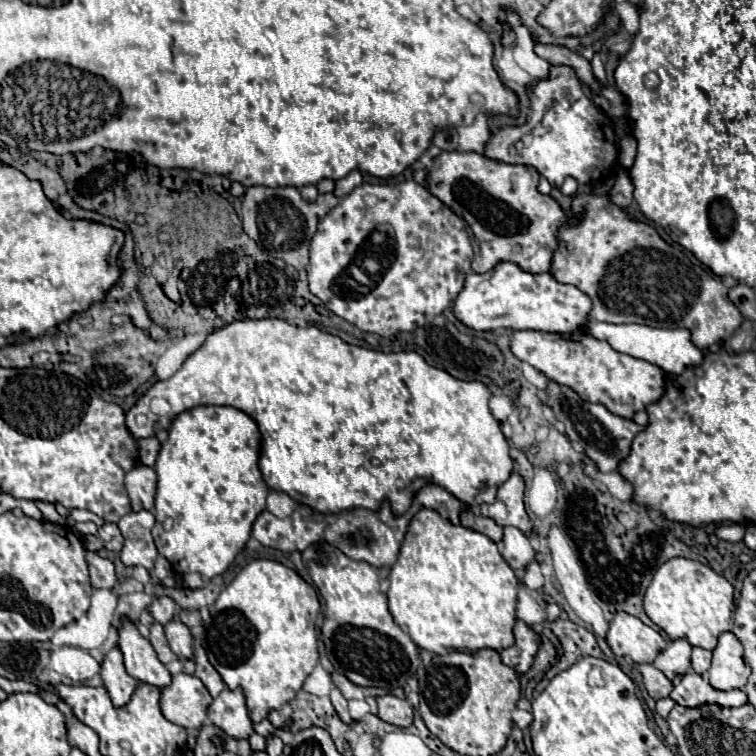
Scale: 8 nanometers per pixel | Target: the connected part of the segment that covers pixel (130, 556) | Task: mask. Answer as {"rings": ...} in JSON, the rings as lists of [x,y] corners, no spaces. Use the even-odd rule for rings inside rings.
{"rings":[[[130,512],[118,520],[118,526],[125,539],[119,553],[121,561],[126,566],[144,566],[148,572],[152,572],[158,556],[152,540],[152,512]]]}

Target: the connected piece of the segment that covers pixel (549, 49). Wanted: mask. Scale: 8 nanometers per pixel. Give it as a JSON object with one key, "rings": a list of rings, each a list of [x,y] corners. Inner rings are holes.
{"rings":[[[534,36],[534,40],[536,40],[534,52],[540,58],[544,58],[550,64],[568,64],[568,66],[572,66],[576,70],[580,82],[584,86],[588,86],[592,92],[600,94],[598,82],[596,82],[594,74],[592,74],[592,66],[590,66],[590,62],[580,52],[576,52],[572,48],[566,48],[566,46],[558,46],[558,44],[542,44],[536,36]]]}

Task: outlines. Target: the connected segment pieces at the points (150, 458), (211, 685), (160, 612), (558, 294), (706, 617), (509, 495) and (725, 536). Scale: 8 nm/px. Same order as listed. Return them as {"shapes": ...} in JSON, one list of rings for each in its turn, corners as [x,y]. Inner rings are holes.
{"shapes":[[[[146,438],[146,440],[138,440],[138,448],[140,448],[140,462],[144,466],[154,466],[158,452],[160,452],[160,442],[158,438]]],[[[196,640],[196,660],[194,662],[196,662],[196,678],[200,678],[202,684],[208,688],[208,692],[212,694],[212,698],[216,698],[226,688],[226,684],[218,676],[218,672],[212,668],[212,664],[208,662],[206,652],[198,640]]],[[[156,598],[156,600],[148,606],[150,616],[152,616],[158,624],[170,622],[172,616],[174,616],[174,610],[176,610],[176,602],[174,602],[172,598]]],[[[502,262],[484,274],[476,274],[476,272],[468,274],[464,288],[460,290],[452,306],[454,316],[472,330],[506,328],[506,330],[540,330],[540,332],[560,332],[560,334],[582,328],[582,324],[588,320],[590,308],[592,308],[590,298],[582,294],[578,288],[556,282],[550,272],[544,272],[544,274],[522,272],[516,264],[510,264],[510,262]]],[[[674,558],[658,568],[644,594],[644,610],[648,618],[658,624],[672,640],[684,638],[692,646],[714,650],[718,636],[730,630],[734,610],[734,588],[732,584],[716,574],[710,566],[696,560]]],[[[512,472],[510,478],[498,488],[494,504],[480,506],[482,516],[494,518],[498,526],[516,526],[522,532],[532,530],[528,514],[524,510],[524,480],[518,472]]],[[[730,524],[730,526],[718,528],[716,530],[716,536],[722,538],[722,540],[728,540],[728,542],[738,542],[738,540],[742,540],[742,536],[740,536],[740,534],[744,534],[742,530],[744,528],[740,524]]]]}

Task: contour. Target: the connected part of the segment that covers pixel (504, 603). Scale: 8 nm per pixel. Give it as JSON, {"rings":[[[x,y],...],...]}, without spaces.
{"rings":[[[420,508],[408,526],[400,556],[392,566],[388,580],[388,606],[392,606],[394,622],[416,642],[416,646],[434,654],[446,654],[452,650],[476,652],[482,648],[500,652],[514,644],[516,598],[520,586],[514,570],[504,562],[488,536],[462,524],[452,524],[436,510]]]}

